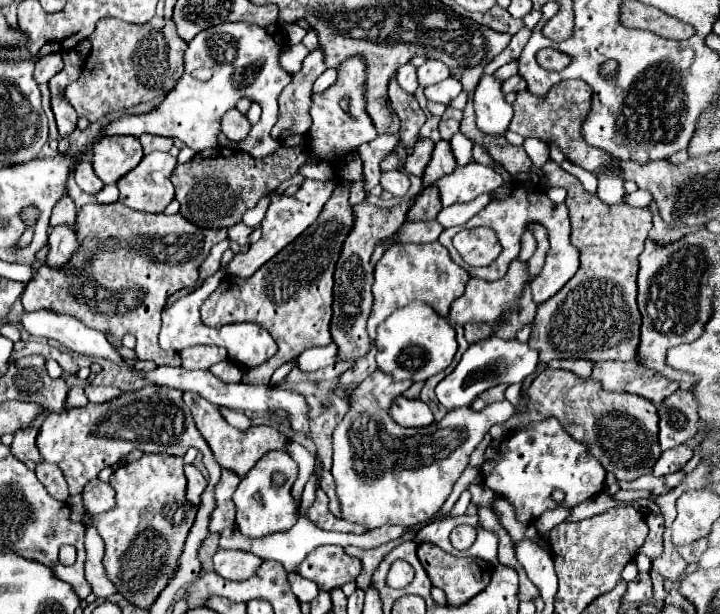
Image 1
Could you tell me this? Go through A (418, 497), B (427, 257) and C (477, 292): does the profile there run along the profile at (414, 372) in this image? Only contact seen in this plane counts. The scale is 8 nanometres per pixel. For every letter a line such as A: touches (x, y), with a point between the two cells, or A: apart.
A: touches (393, 376)
B: touches (406, 305)
C: touches (449, 322)

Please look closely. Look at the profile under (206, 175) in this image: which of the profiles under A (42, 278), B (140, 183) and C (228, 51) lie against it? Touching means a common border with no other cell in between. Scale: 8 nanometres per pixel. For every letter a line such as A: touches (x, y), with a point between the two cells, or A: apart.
A: touches (198, 225)
B: touches (172, 183)
C: touches (258, 157)

